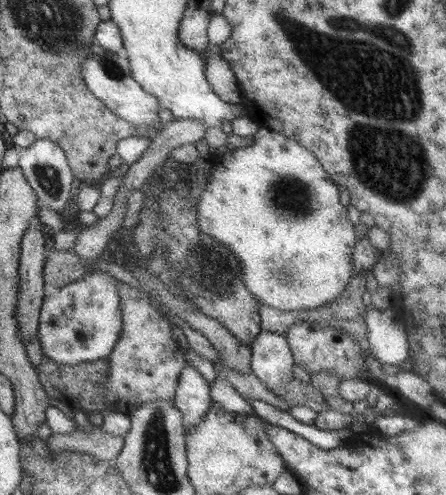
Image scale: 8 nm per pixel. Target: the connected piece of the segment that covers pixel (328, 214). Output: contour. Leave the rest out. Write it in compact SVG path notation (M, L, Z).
M268 128L258 129L258 132L254 135L254 140L255 143L251 146L240 147L233 151L228 150L224 156L219 158L211 157L209 160L212 163L212 170L211 175L207 178L204 191L200 195L199 201L197 201L197 226L204 234L211 236L232 251L232 255L236 257L236 261L240 265L244 286L259 303L278 310L296 312L318 309L335 299L342 301L345 292L348 290L349 283L355 283L356 278L352 273L352 252L354 252L357 241L353 224L349 219L349 210L340 203L338 185L324 170L314 153L297 143L296 140L289 139L279 132L272 132Z

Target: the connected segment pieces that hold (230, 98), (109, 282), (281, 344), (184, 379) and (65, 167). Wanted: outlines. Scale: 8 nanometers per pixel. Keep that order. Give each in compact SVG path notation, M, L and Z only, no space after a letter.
M204 54L205 75L214 92L224 101L234 105L243 104L244 98L230 65L220 55Z
M95 271L82 280L60 287L58 294L46 297L41 308L41 319L37 330L43 356L66 365L108 358L116 341L120 338L122 326L118 281L110 273Z
M265 330L252 345L252 369L269 389L283 386L294 378L294 361L284 334Z
M184 367L179 376L175 405L183 412L186 434L206 416L212 405L211 386L195 367Z
M47 138L36 139L31 147L21 150L21 155L19 158L18 167L23 169L24 176L30 182L30 185L39 197L39 206L41 208L46 208L50 211L63 212L66 210L70 202L70 192L72 192L72 185L77 181L73 175L72 169L68 164L67 156L65 155L65 150L52 140Z

